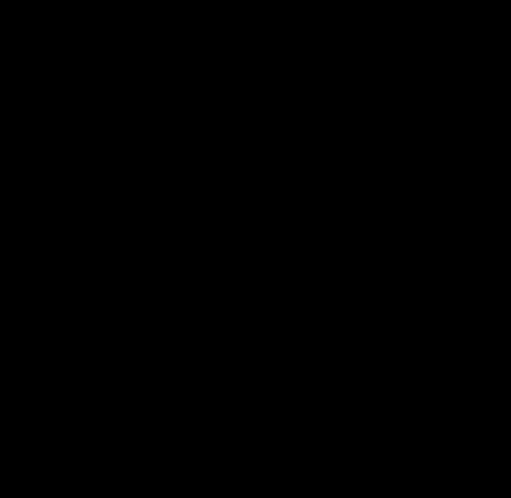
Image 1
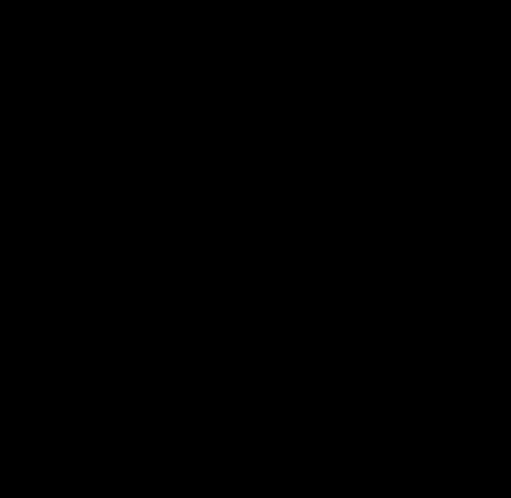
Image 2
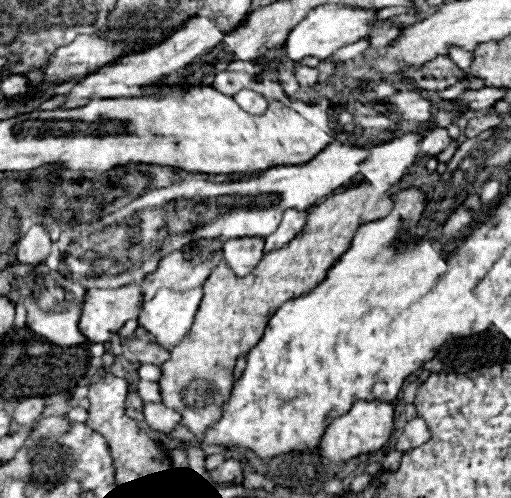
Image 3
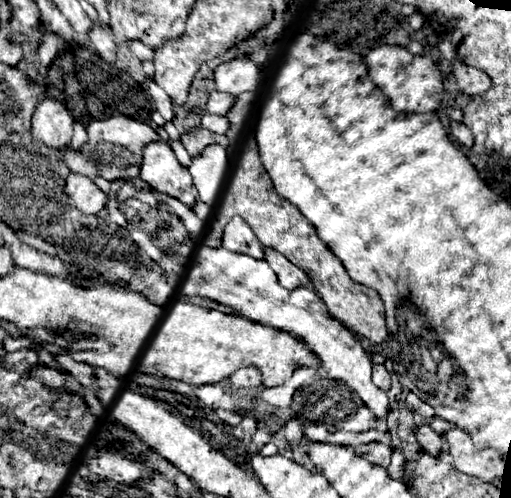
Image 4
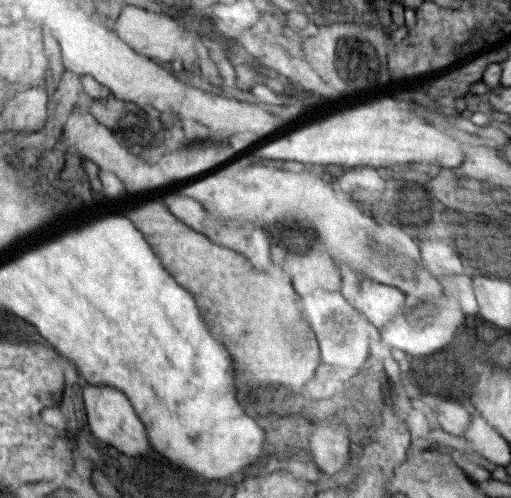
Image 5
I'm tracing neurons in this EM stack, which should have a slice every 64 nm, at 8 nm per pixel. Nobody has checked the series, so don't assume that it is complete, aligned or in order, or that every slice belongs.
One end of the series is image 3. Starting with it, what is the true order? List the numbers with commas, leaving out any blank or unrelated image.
3, 4, 5

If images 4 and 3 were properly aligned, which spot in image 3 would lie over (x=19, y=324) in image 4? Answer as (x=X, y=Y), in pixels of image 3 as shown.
(x=2, y=124)

